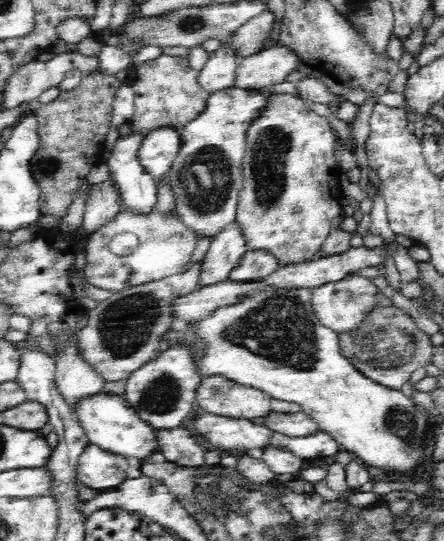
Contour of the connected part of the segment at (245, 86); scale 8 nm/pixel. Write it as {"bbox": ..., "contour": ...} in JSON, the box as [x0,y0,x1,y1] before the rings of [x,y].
{"bbox":[232,44,298,96],"contour":[[[281,44],[238,57],[236,79],[232,87],[265,96],[267,89],[285,82],[285,78],[296,70],[298,62],[297,56]]]}

